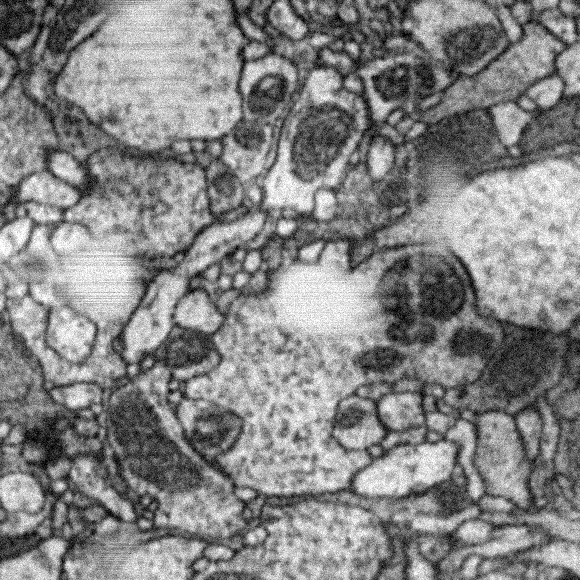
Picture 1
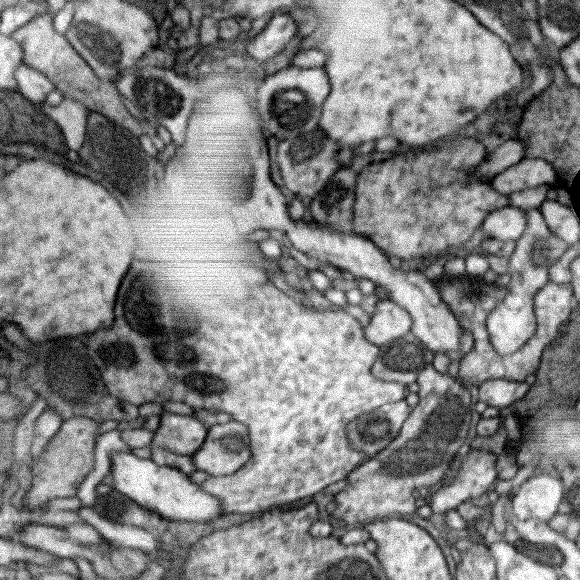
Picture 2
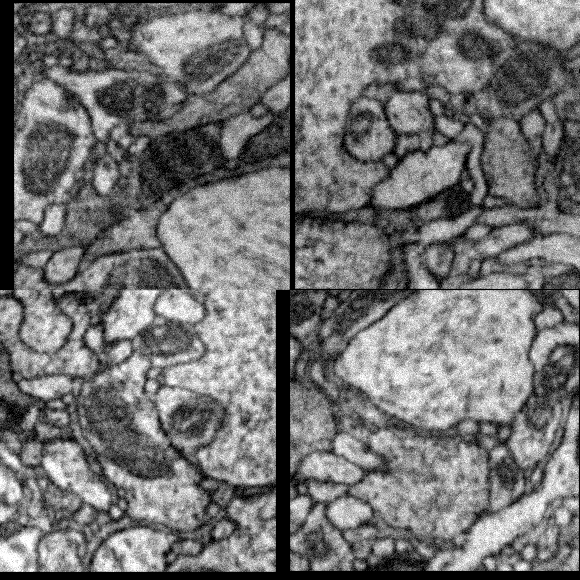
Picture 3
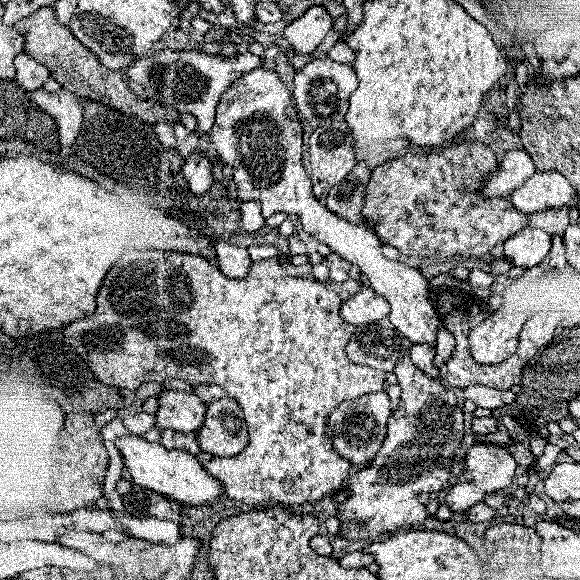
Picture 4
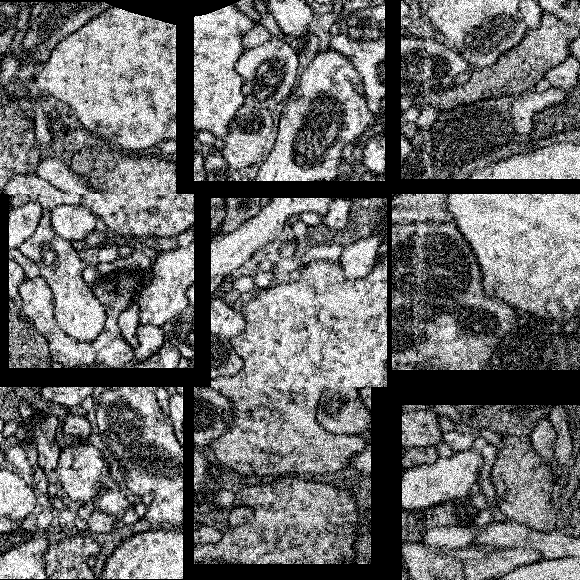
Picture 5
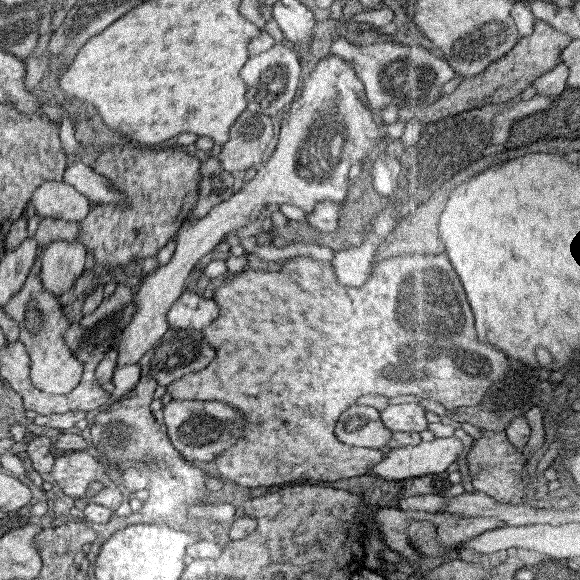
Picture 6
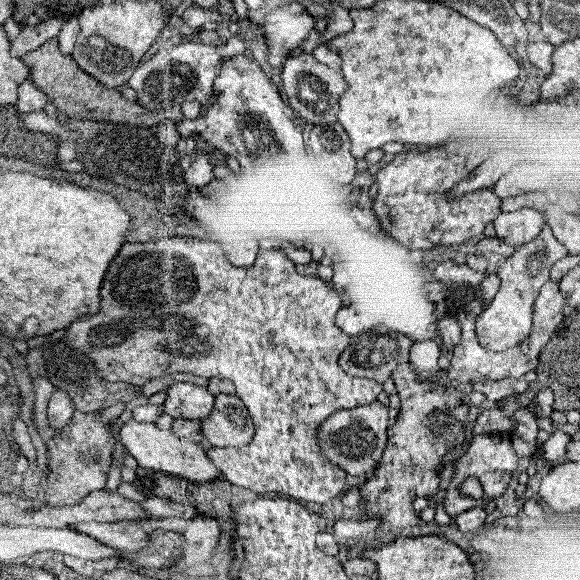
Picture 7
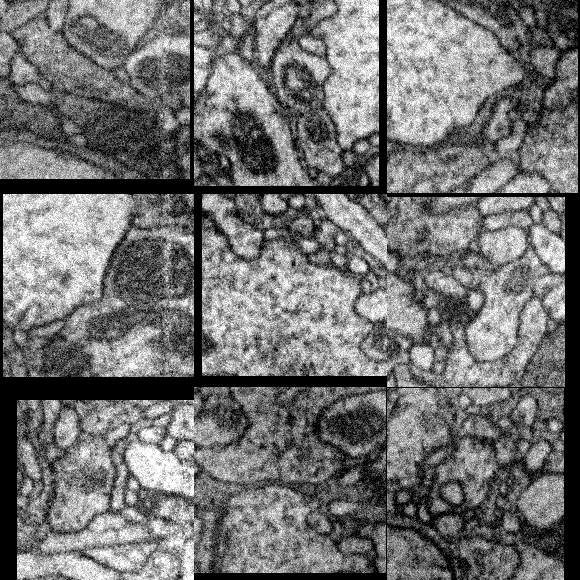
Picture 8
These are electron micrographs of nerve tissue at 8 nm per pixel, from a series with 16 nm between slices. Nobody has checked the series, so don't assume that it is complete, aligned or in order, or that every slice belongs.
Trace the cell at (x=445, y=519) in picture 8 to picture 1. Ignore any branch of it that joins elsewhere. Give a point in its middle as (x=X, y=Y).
(x=106, y=528)

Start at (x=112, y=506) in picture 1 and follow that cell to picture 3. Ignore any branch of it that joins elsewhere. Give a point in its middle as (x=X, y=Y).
(x=64, y=465)

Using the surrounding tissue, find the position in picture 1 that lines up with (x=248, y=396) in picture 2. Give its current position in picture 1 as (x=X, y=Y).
(x=340, y=371)

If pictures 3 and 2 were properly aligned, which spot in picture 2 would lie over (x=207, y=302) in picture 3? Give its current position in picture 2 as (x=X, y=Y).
(x=359, y=326)

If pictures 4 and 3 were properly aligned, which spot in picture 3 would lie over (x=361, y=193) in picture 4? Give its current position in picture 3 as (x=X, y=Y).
(x=492, y=479)

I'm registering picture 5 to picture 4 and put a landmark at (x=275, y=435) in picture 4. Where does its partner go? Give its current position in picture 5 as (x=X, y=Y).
(x=286, y=416)

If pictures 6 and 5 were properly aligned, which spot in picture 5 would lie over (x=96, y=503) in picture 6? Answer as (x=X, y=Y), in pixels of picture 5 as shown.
(x=101, y=510)

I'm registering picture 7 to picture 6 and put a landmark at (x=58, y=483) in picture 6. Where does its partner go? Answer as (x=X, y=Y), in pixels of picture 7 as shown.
(x=510, y=476)

